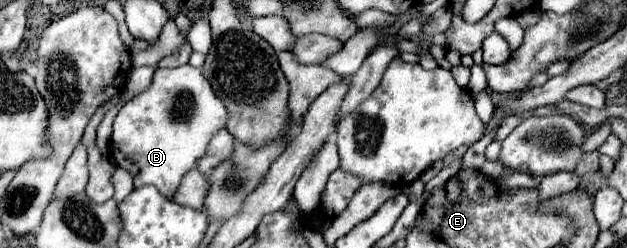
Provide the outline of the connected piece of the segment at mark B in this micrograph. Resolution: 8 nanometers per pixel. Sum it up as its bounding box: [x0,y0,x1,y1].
[112,65,228,197]

